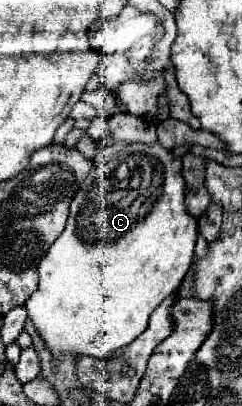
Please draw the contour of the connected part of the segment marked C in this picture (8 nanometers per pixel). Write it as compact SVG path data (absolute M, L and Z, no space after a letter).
M134 143L128 149L124 149L118 157L114 157L110 163L106 163L100 169L92 169L88 173L88 177L84 179L84 183L80 185L76 197L70 203L70 215L68 215L68 223L66 229L62 231L62 235L52 243L50 251L42 257L40 265L38 265L38 275L40 275L40 283L38 289L30 295L30 299L26 301L26 311L28 311L28 319L34 323L34 329L38 331L40 339L44 341L44 345L50 349L52 357L82 357L82 355L90 355L96 359L110 359L118 349L130 345L140 333L146 331L148 327L148 319L152 315L152 311L172 293L178 291L184 275L188 273L192 259L194 259L194 245L196 245L196 237L198 237L198 223L194 221L194 217L190 217L186 213L184 207L184 179L180 175L180 159L174 159L172 153L168 149L164 149L160 143L156 145L144 145L144 143Z

